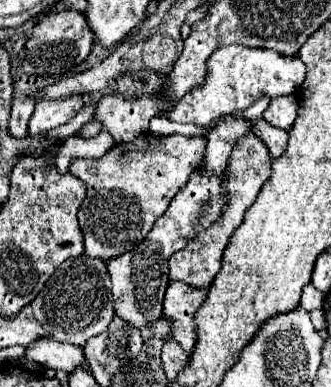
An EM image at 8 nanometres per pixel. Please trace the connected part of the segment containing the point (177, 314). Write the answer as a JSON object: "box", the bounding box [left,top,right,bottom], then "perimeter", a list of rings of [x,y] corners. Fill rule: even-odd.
{"box":[163,281,209,357],"perimeter":[[[171,281],[163,301],[163,313],[173,323],[173,339],[185,349],[187,357],[191,357],[197,331],[195,331],[195,311],[203,305],[209,287],[195,289],[181,281]]]}

